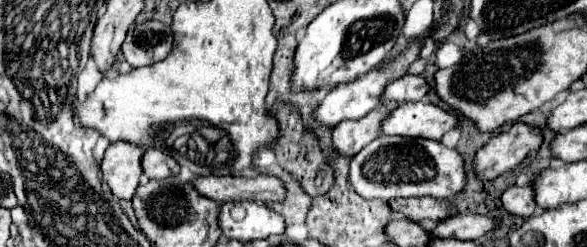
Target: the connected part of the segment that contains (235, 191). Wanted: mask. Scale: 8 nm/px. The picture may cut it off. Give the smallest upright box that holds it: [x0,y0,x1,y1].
[194,176,286,202]

